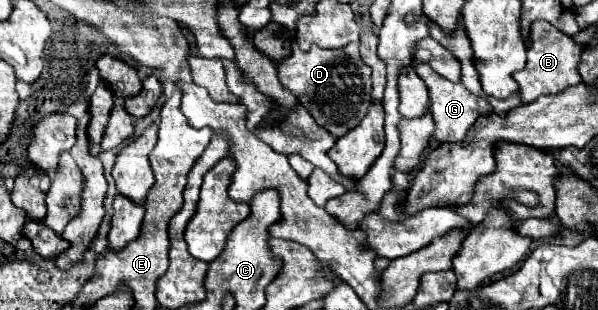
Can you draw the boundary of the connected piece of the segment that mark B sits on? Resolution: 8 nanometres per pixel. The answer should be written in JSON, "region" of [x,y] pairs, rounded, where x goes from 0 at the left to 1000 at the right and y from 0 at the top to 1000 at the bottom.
{"region":[[[910,65],[893,71],[890,97],[886,97],[883,200],[880,200],[876,226],[860,239],[860,258],[870,277],[873,335],[886,335],[906,303],[933,303],[933,297],[946,290],[950,277],[960,277],[960,271],[973,265],[970,245],[967,245],[967,226],[963,226],[970,168],[973,168],[973,148],[960,142],[953,116],[933,103],[923,77],[913,77]]]}

